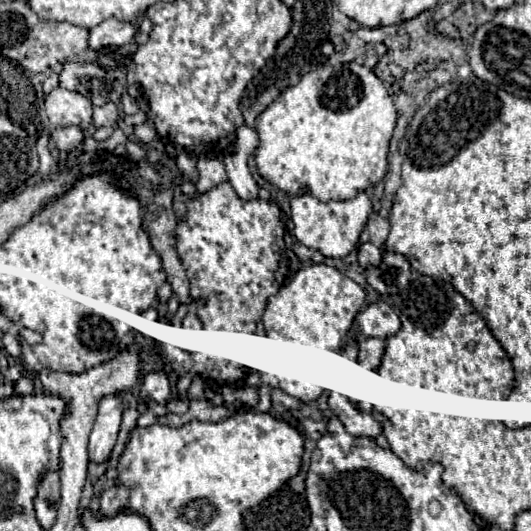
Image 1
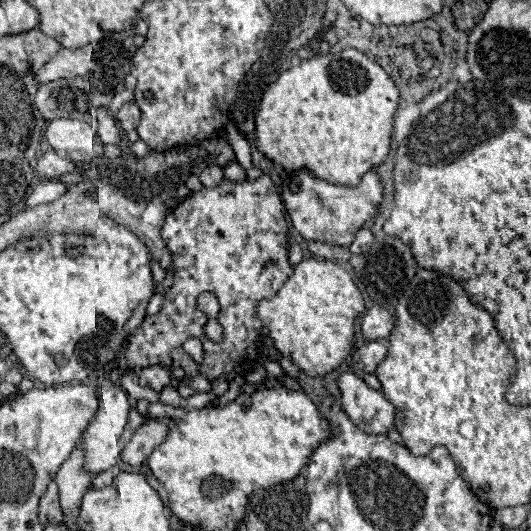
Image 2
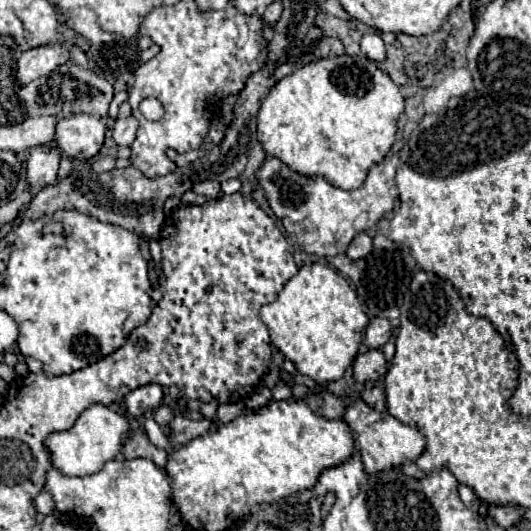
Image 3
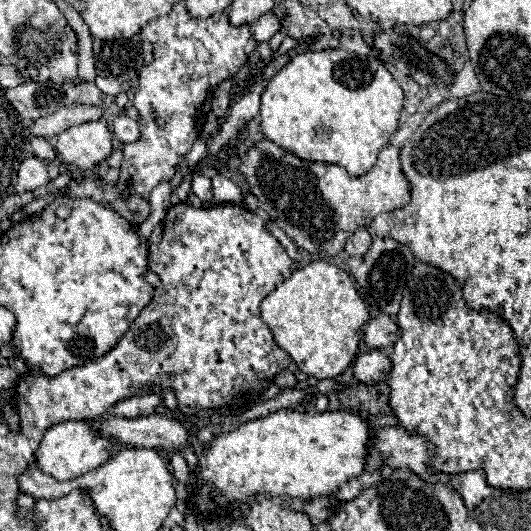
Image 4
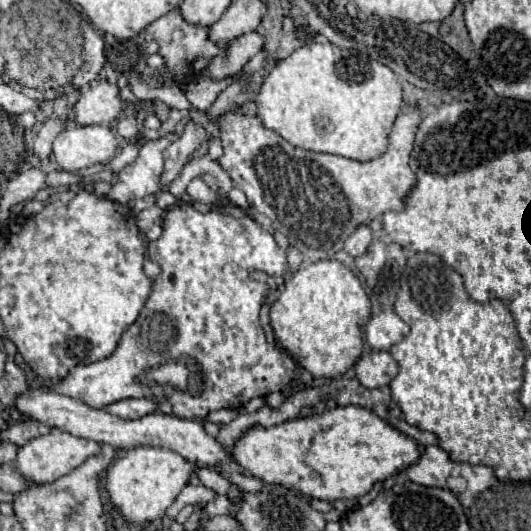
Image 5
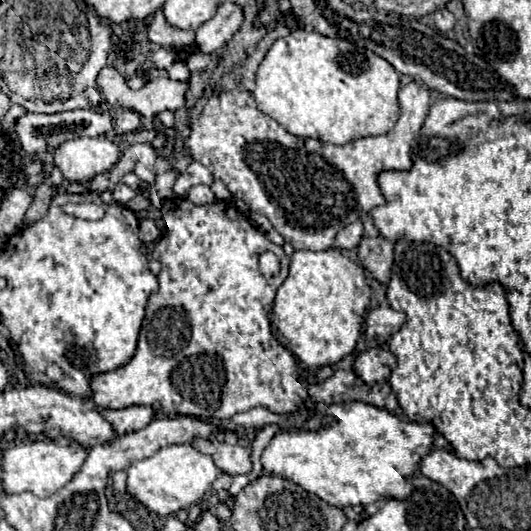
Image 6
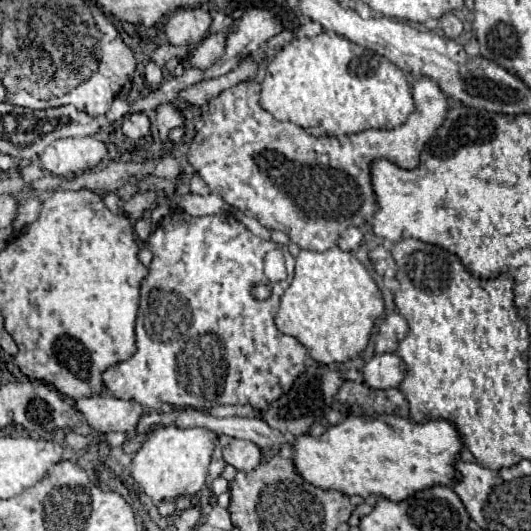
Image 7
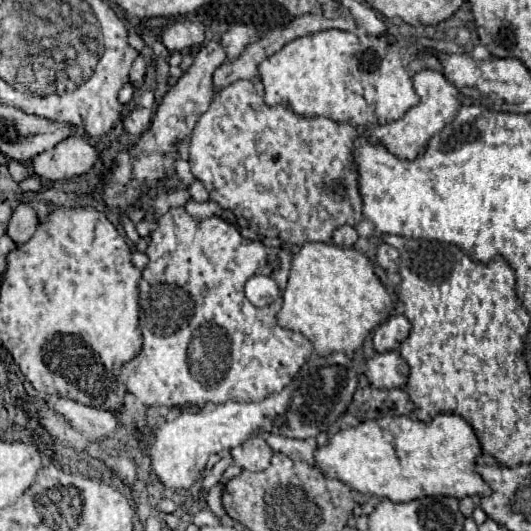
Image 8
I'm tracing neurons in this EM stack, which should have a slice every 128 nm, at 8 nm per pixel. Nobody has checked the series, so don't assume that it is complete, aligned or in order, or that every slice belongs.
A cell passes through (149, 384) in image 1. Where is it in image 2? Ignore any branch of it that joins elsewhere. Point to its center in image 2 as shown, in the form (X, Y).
(157, 378)

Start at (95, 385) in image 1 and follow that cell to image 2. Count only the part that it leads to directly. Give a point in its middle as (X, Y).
(74, 482)

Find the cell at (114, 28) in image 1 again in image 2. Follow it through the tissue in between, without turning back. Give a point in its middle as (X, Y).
(70, 63)

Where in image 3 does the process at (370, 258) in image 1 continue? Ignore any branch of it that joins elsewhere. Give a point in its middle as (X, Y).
(362, 245)

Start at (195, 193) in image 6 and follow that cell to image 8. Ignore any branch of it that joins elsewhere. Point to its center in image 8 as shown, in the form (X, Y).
(201, 211)

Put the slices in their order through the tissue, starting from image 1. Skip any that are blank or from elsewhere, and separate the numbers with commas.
1, 2, 3, 4, 5, 6, 7, 8

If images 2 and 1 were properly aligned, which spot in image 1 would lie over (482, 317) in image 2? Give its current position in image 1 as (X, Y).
(484, 319)

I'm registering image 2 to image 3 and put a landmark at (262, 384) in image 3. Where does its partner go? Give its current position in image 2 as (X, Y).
(262, 373)

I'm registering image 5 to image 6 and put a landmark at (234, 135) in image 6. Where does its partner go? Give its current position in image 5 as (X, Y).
(239, 141)

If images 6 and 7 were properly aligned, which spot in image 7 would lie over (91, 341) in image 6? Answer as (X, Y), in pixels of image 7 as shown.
(86, 335)

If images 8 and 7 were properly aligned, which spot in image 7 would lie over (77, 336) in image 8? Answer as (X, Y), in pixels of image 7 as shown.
(77, 336)

